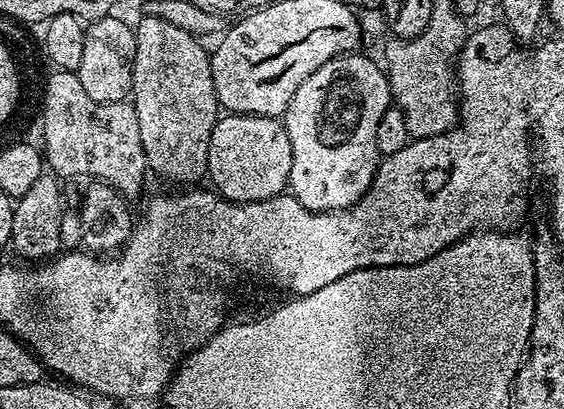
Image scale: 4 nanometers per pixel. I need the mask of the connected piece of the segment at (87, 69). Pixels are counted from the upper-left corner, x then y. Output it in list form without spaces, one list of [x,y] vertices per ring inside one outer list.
[[[115,16],[101,17],[98,21],[90,22],[85,29],[85,51],[81,54],[77,72],[85,95],[97,103],[126,101],[131,95],[133,63],[137,51],[135,30]]]

